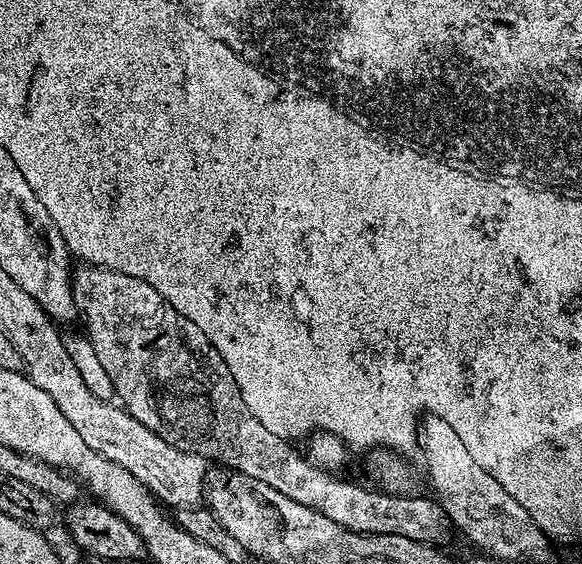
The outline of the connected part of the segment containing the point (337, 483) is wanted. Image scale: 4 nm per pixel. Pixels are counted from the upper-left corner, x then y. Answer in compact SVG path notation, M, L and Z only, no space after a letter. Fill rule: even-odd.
M83 263L74 270L71 290L76 310L82 316L83 313L87 316L85 335L93 343L93 351L97 351L97 359L101 359L109 379L113 379L118 404L129 415L133 415L137 423L149 427L149 431L161 439L179 449L201 455L208 462L215 464L216 461L224 465L227 471L244 473L249 479L257 479L273 487L273 491L293 499L293 503L313 507L313 511L321 511L325 519L333 519L333 523L354 533L401 535L405 539L424 543L440 543L453 533L446 511L434 496L411 497L404 493L389 493L379 487L370 489L355 481L345 481L339 477L341 475L317 467L300 450L299 454L288 438L273 435L273 431L261 427L257 415L245 407L237 379L233 379L229 367L225 367L225 359L221 359L217 347L209 343L205 331L201 331L197 323L185 319L185 315L181 315L181 311L174 309L162 295L153 291L145 279Z

